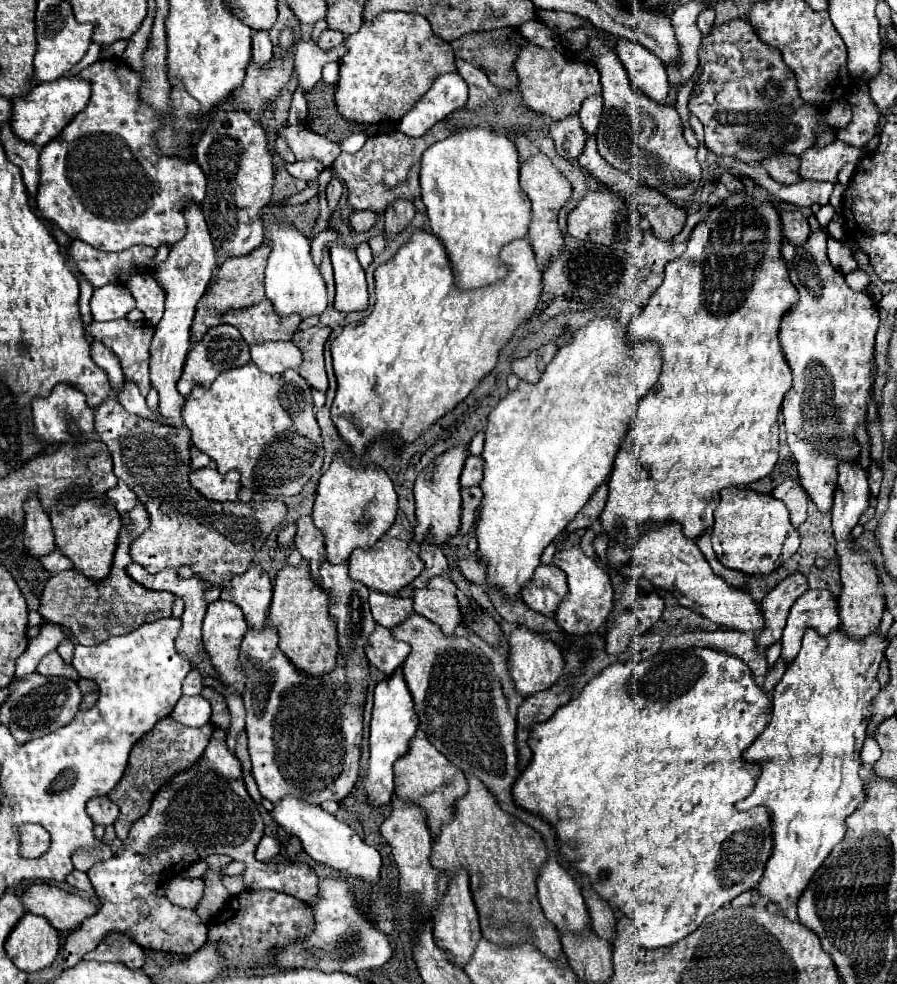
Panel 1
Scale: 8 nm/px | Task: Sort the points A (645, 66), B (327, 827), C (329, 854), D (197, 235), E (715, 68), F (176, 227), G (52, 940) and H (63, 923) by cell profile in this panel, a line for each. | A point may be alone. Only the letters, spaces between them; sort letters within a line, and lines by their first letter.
A
B C
D
E
F
G
H

